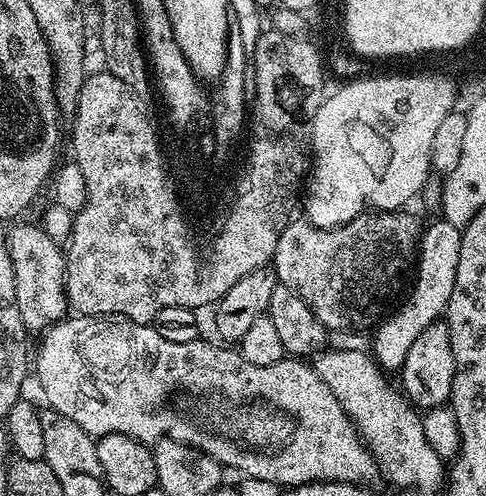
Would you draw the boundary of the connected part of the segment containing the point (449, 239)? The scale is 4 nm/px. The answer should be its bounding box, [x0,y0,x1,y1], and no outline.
[376,217,462,373]

